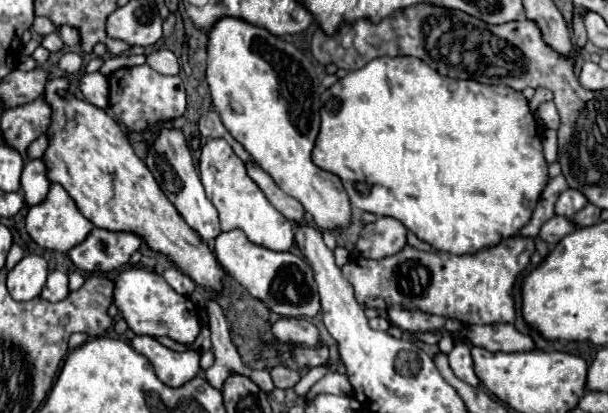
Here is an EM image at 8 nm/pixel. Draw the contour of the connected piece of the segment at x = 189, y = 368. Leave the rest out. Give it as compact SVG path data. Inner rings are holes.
M147 335L135 337L131 345L135 351L139 351L151 361L157 377L169 387L181 387L185 385L185 381L191 381L201 373L201 367L199 367L201 357L197 351L177 353L163 347L161 343L157 343L153 337L147 337Z

